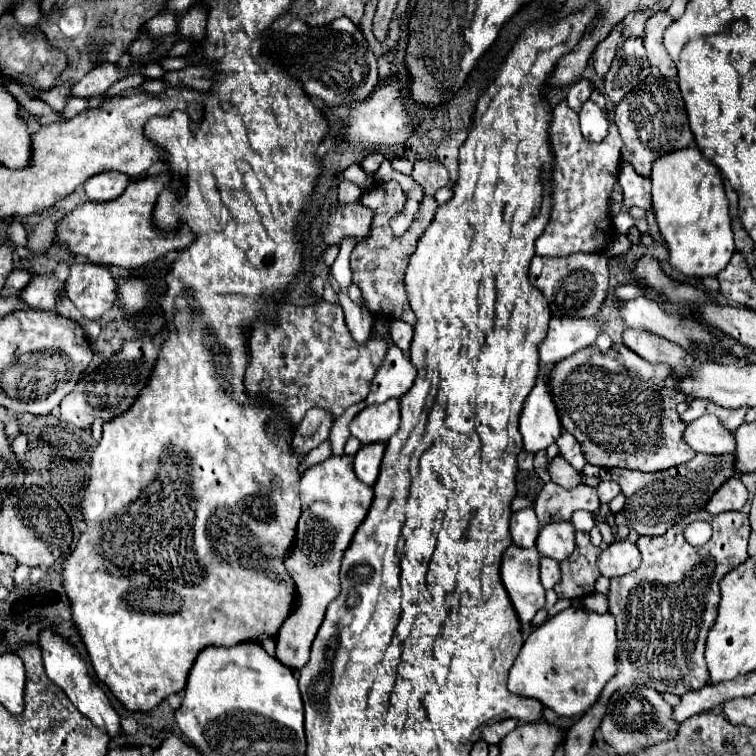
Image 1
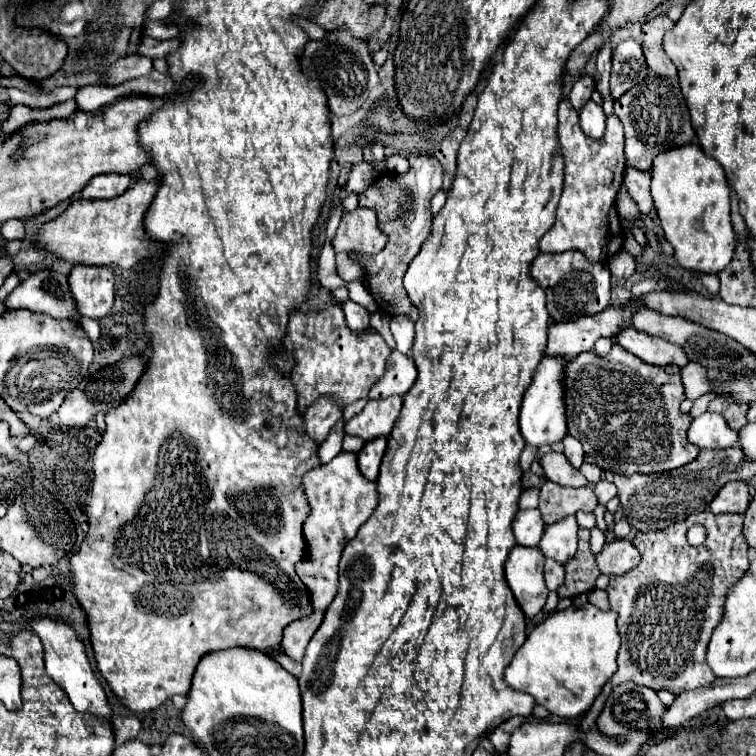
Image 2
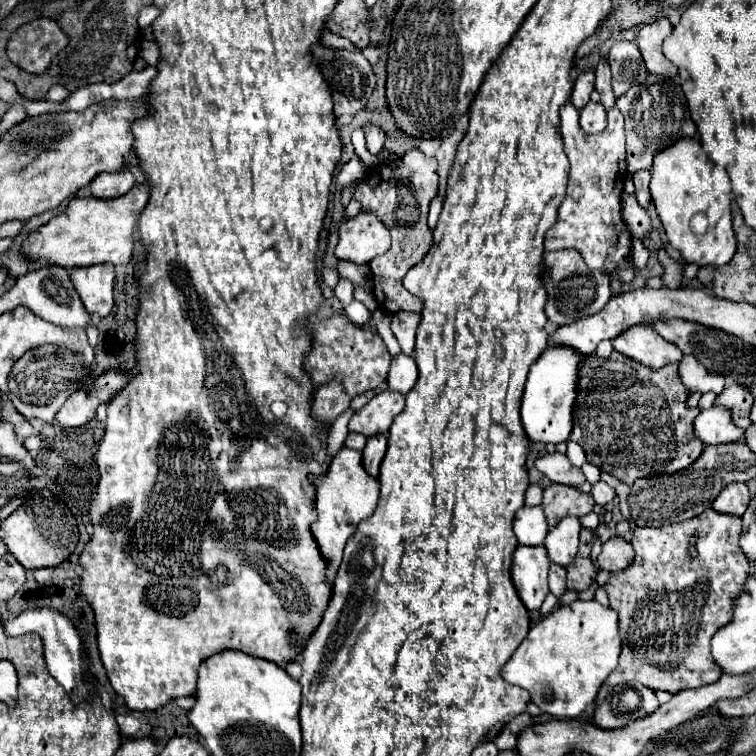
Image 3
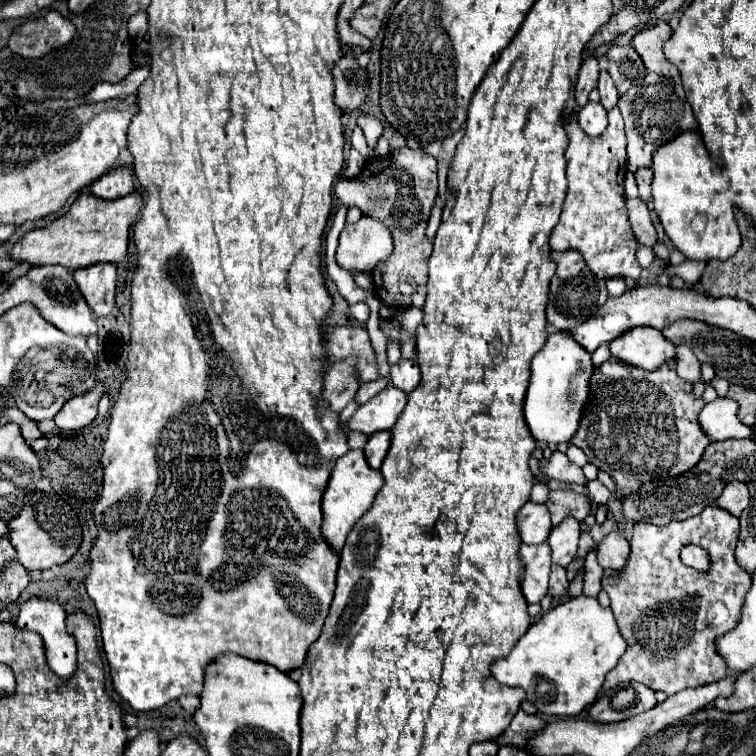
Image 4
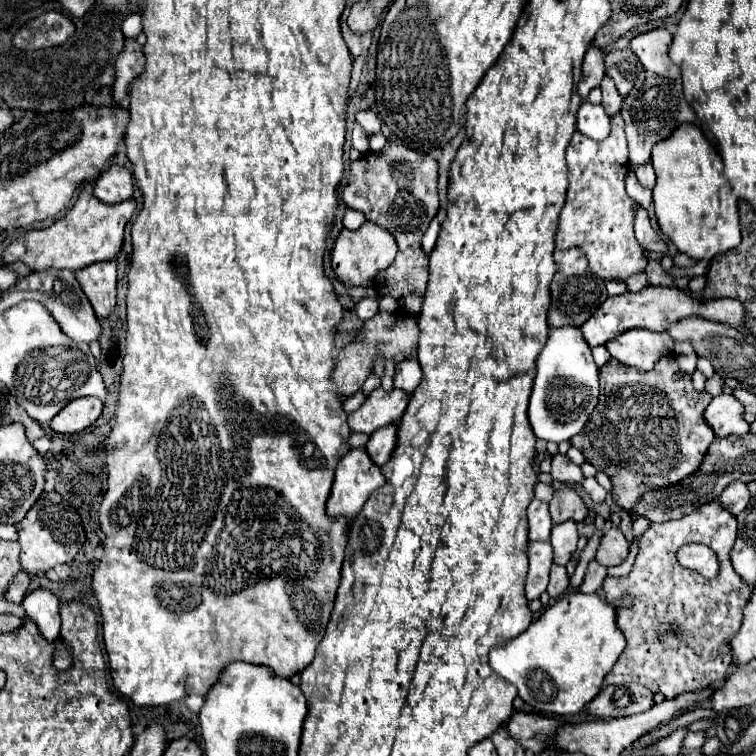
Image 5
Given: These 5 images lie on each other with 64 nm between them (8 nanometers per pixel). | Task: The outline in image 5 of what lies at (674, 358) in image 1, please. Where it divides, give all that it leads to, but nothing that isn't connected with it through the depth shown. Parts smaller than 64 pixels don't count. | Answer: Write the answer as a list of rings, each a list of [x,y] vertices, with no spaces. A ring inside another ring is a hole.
[[[632,328],[608,340],[606,348],[620,364],[638,370],[650,370],[658,358],[672,354],[674,340],[668,336],[668,332],[648,332],[642,328]]]

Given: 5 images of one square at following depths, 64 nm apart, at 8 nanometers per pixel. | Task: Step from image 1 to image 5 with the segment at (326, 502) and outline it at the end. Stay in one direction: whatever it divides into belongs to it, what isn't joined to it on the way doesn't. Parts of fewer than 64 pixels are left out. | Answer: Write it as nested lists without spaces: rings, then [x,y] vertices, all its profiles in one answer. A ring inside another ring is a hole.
[[[352,448],[336,466],[332,494],[328,498],[330,516],[346,516],[350,522],[370,494],[386,482],[380,468],[364,448]]]

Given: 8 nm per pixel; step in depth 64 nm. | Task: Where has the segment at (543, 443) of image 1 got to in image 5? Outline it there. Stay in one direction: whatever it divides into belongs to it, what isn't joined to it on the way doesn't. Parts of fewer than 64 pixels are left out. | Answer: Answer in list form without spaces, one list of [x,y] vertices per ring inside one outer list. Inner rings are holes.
[[[578,326],[552,328],[548,342],[538,356],[538,374],[534,380],[528,416],[536,438],[546,442],[564,442],[576,436],[590,420],[600,396],[600,368],[592,360],[590,346]]]

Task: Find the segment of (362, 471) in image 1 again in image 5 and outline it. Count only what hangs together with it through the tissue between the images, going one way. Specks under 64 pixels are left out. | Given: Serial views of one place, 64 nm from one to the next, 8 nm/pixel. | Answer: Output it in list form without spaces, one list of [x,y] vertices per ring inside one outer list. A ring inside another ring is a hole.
[[[388,424],[370,434],[370,442],[366,444],[366,450],[379,467],[390,460],[396,448],[396,436],[398,436],[398,424]]]

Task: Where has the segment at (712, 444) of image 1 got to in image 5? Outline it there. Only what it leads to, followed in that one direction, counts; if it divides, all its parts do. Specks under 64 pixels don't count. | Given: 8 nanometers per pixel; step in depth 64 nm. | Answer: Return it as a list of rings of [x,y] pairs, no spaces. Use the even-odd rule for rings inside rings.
[[[732,394],[714,396],[710,406],[704,412],[710,428],[716,432],[718,438],[726,438],[730,434],[744,436],[748,434],[750,426],[744,420],[744,412],[740,402]]]

